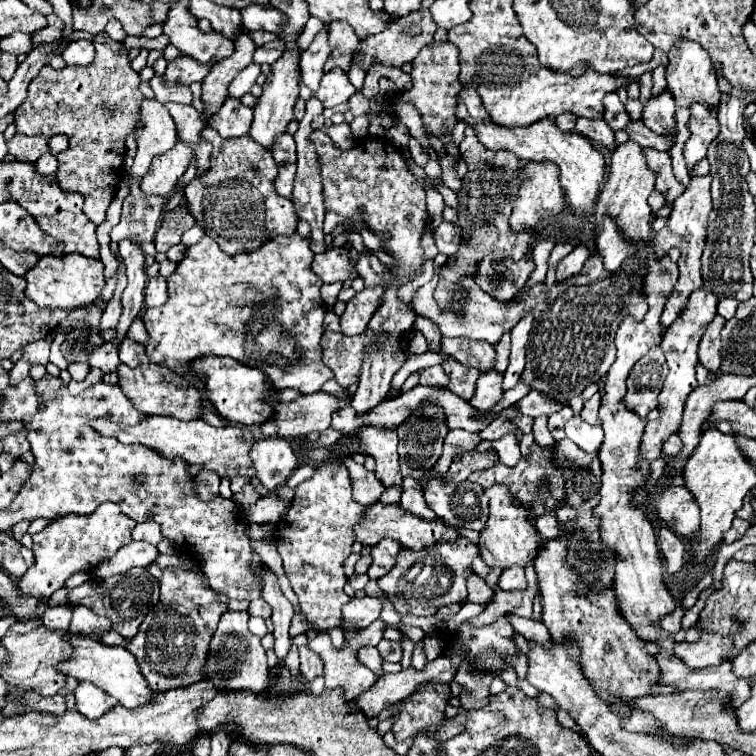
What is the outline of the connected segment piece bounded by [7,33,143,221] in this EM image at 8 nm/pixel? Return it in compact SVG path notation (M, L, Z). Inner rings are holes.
M105 33L95 35L95 61L89 67L65 67L51 71L45 65L37 79L29 85L27 99L15 111L17 133L7 143L9 153L17 161L37 161L49 151L47 141L57 133L69 137L69 149L57 155L57 179L61 189L81 193L85 197L85 213L89 221L105 221L105 211L115 197L123 177L125 139L137 127L139 103L139 73L133 71L123 43L111 41Z

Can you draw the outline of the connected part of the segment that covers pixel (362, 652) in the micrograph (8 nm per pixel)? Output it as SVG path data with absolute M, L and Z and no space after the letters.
M365 647L365 649L359 649L357 659L359 659L365 667L369 667L369 669L371 669L377 677L381 677L381 675L383 675L383 669L381 669L383 659L381 659L381 655L379 655L379 651L377 651L375 647Z

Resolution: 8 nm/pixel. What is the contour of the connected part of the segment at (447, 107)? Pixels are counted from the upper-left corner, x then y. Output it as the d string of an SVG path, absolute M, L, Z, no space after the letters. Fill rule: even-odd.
M431 43L419 51L412 61L412 88L397 97L397 101L409 101L421 111L423 125L444 144L451 142L451 133L457 119L453 117L453 105L457 105L457 89L459 83L460 63L459 49L453 43Z

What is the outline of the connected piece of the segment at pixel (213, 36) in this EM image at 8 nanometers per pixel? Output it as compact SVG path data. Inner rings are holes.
M180 2L171 5L167 21L163 25L163 33L171 39L171 43L187 57L207 65L219 63L225 57L231 57L235 47L229 39L221 37L221 33L201 33L197 27L197 19L189 13L189 9Z

